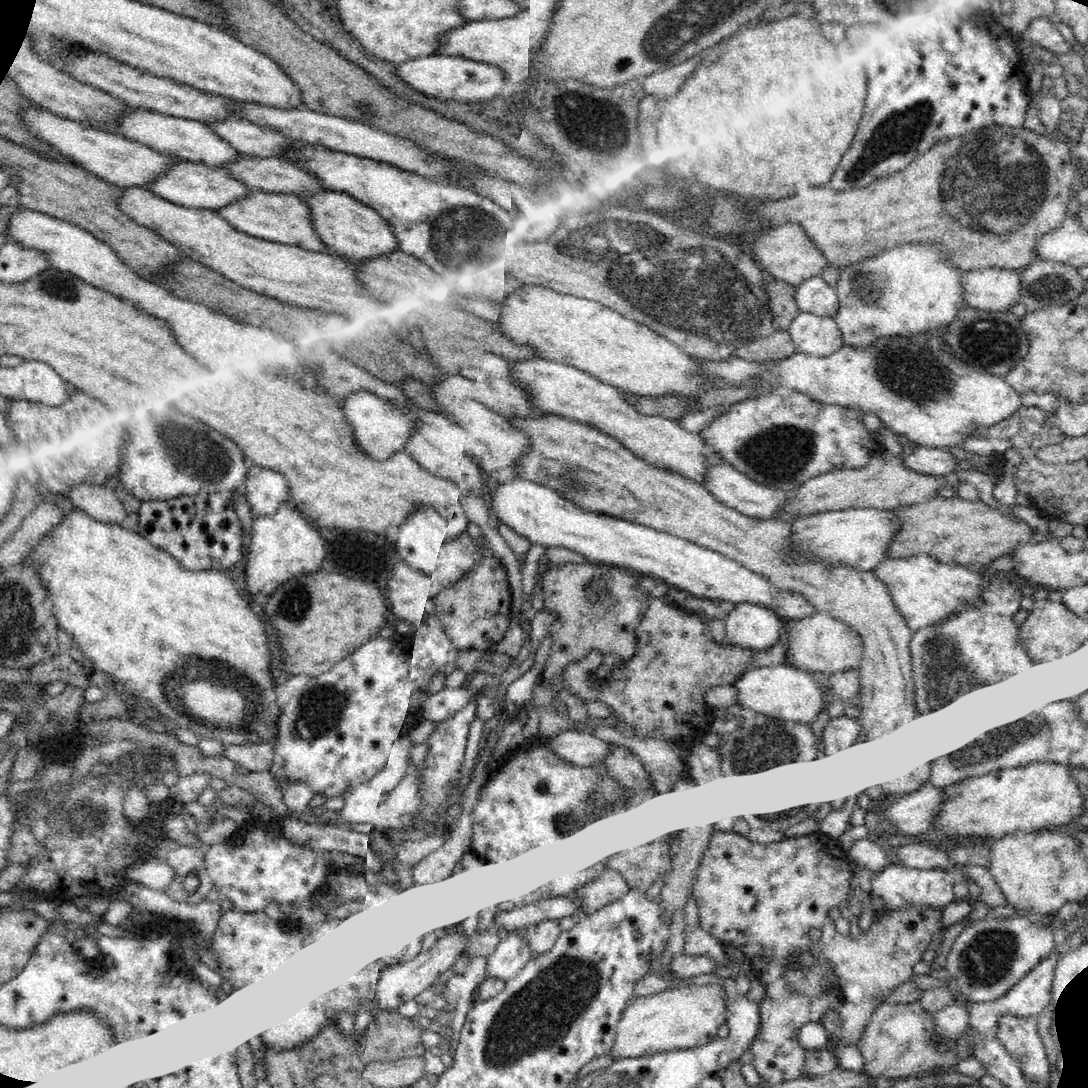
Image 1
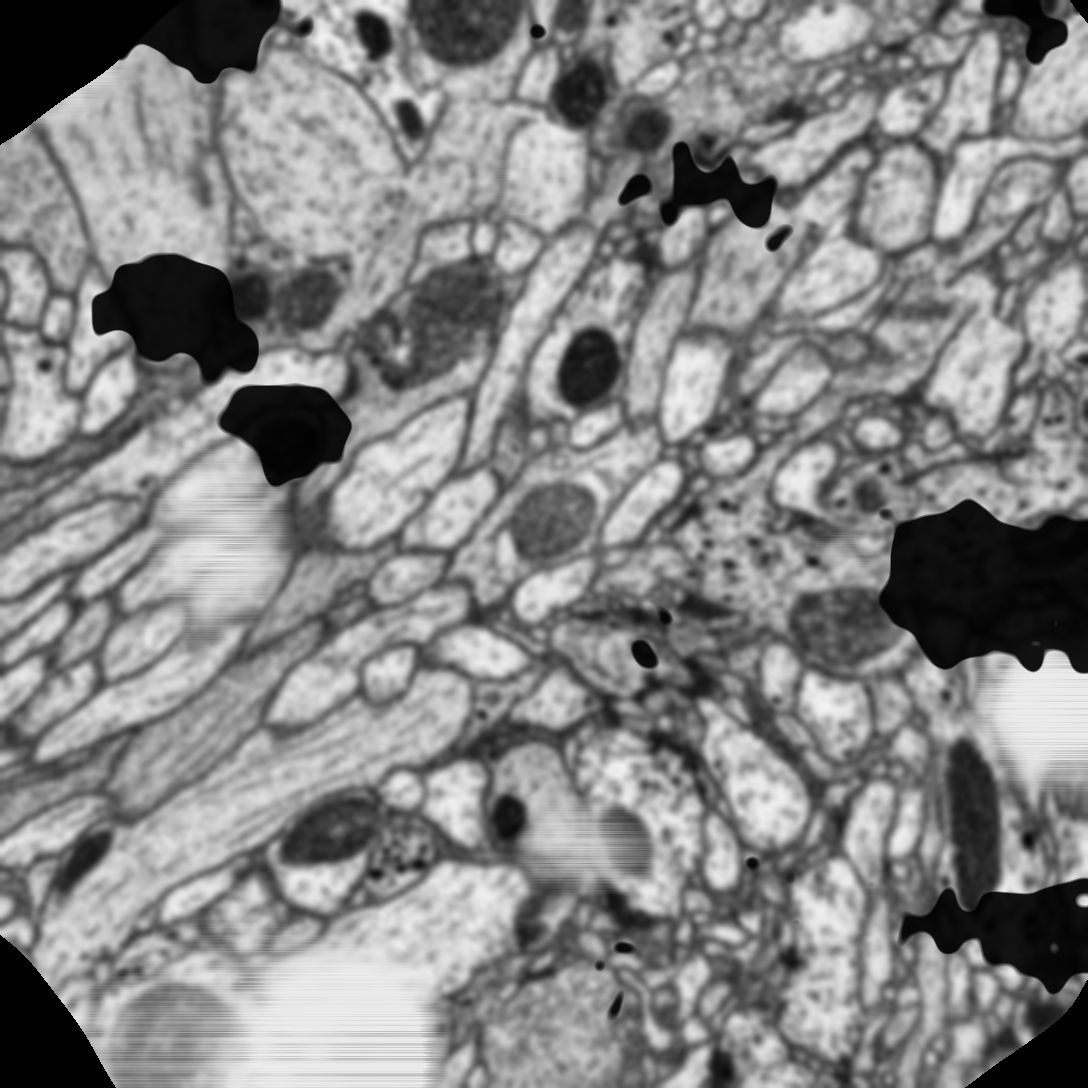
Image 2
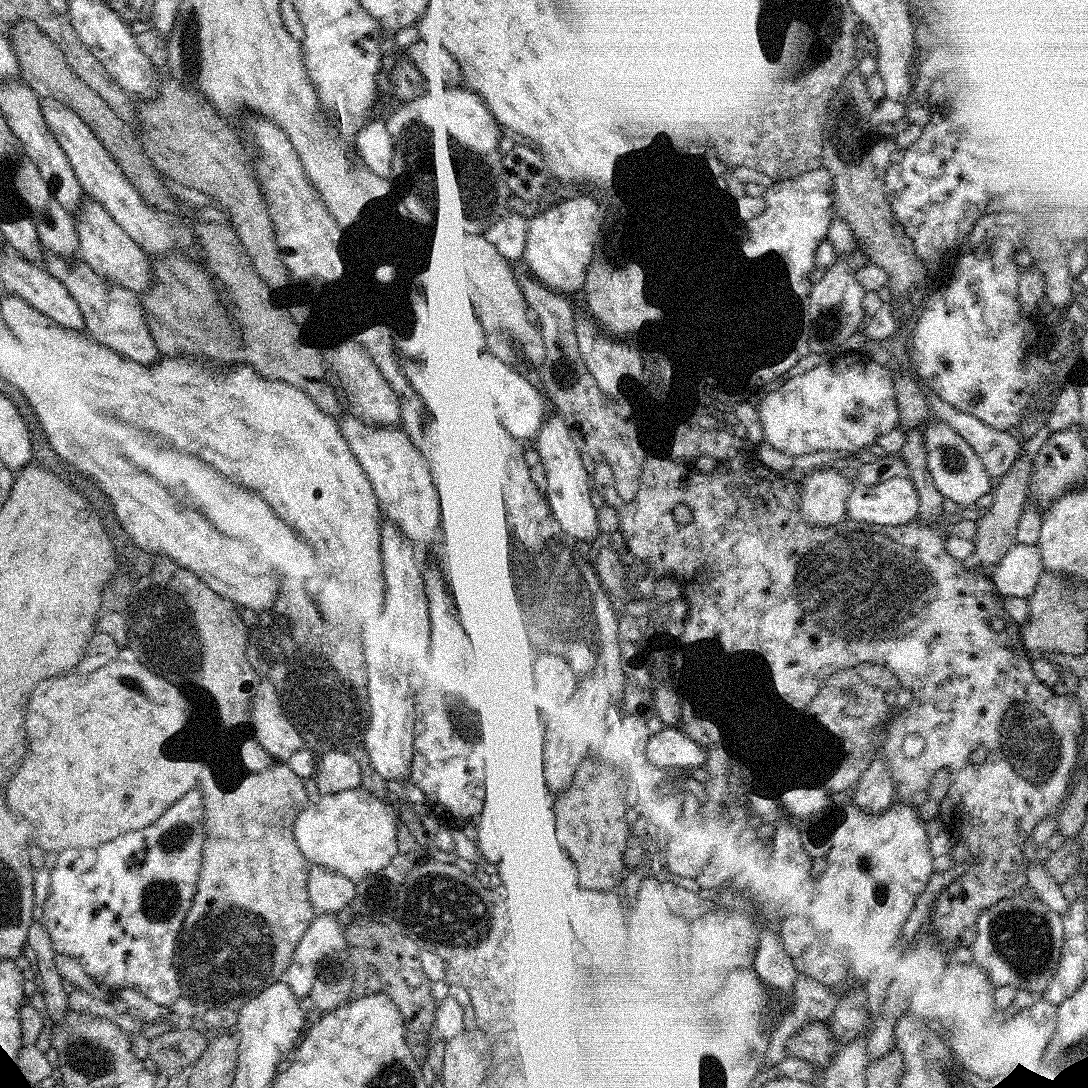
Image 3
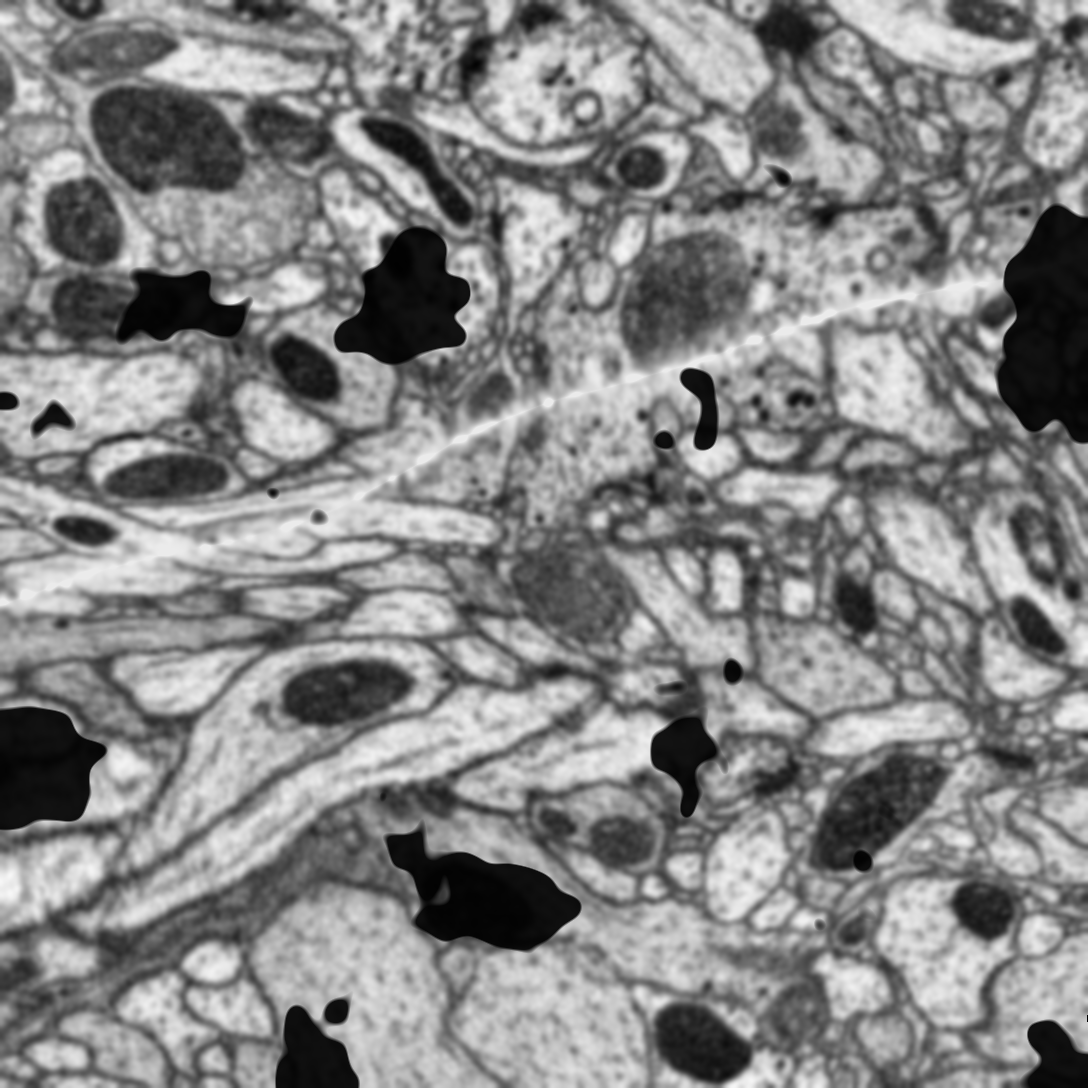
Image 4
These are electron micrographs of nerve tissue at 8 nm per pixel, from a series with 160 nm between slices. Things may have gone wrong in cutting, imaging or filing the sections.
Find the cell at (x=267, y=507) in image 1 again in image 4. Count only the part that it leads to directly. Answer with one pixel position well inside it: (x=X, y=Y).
(x=262, y=470)

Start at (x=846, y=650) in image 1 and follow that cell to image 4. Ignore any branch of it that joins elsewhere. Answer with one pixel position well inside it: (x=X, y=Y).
(x=889, y=591)

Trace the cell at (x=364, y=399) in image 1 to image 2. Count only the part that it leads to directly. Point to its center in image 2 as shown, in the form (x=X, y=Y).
(x=386, y=674)

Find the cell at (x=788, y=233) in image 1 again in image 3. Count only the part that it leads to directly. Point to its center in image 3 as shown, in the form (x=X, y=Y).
(x=276, y=734)

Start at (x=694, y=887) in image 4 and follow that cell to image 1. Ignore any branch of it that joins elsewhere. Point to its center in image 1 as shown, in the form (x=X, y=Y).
(x=815, y=335)

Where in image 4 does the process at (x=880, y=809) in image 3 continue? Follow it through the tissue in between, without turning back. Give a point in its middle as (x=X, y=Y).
(x=805, y=351)

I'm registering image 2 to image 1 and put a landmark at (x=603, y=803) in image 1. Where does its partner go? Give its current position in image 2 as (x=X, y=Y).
(x=849, y=632)

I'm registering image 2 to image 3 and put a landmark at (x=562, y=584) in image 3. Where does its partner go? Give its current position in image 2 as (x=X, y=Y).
(x=543, y=545)

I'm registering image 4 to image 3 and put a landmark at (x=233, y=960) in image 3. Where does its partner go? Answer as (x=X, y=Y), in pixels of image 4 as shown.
(x=808, y=1011)

